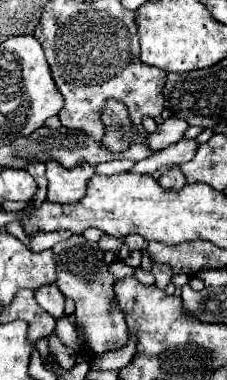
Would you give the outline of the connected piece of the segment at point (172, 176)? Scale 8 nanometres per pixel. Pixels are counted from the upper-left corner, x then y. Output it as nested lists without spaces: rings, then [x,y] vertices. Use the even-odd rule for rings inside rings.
[[[176,165],[168,173],[164,173],[158,179],[158,183],[160,183],[162,189],[168,189],[168,191],[180,191],[186,185],[186,181],[184,181],[184,177],[182,177],[182,173],[180,173],[180,169]]]

